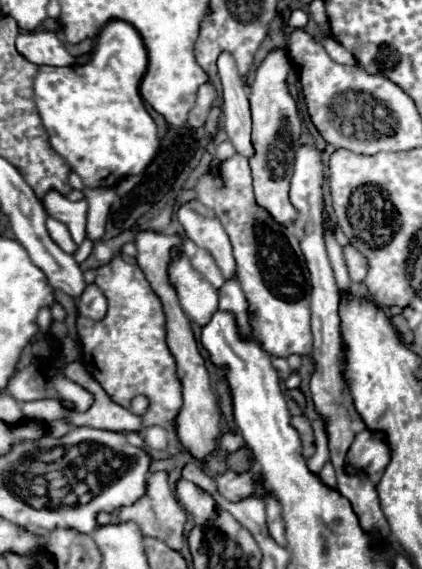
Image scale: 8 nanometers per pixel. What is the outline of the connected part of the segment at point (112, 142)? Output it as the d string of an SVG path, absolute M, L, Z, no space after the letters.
M114 19L100 31L100 35L96 39L96 47L94 47L92 57L90 57L90 63L74 65L74 67L40 67L38 69L38 75L36 75L36 81L34 81L34 95L36 95L36 107L38 107L38 113L40 113L40 119L42 119L44 127L46 127L46 131L48 131L48 137L50 137L50 145L54 147L56 153L60 153L68 161L72 171L82 177L86 187L114 187L122 177L142 173L148 167L148 163L154 159L156 151L158 151L158 145L160 145L158 129L156 129L154 119L146 111L144 101L142 101L140 91L138 91L140 79L142 79L142 75L146 71L146 65L148 65L148 57L146 57L146 49L144 49L144 43L142 43L142 37L138 35L138 31L130 23Z

